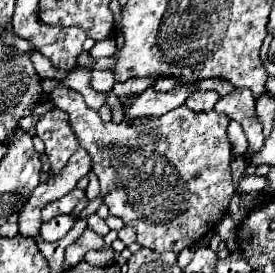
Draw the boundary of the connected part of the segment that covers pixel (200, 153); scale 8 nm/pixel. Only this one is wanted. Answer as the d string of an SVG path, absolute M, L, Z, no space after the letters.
M64 86L56 88L56 90L52 92L52 102L54 102L54 106L58 106L60 110L64 110L64 112L70 116L70 124L72 124L72 130L74 130L80 146L92 156L92 170L94 170L94 174L96 174L98 180L100 180L100 190L102 190L102 200L104 200L104 204L110 208L110 214L112 214L112 216L118 216L118 218L124 220L124 226L130 226L130 228L136 230L136 242L138 242L138 246L148 248L148 250L154 250L154 252L176 252L176 254L178 254L180 250L198 244L210 230L214 230L214 228L218 226L218 222L220 222L220 220L224 218L224 214L228 212L230 200L232 200L232 196L234 196L234 192L236 192L234 180L232 180L232 170L230 170L230 164L232 164L232 146L230 146L228 134L226 134L228 122L230 122L228 116L218 114L216 110L192 112L192 110L180 106L180 108L170 110L168 114L162 114L162 116L146 116L146 118L140 118L140 120L122 120L120 124L112 124L112 122L106 122L106 124L104 124L104 122L100 120L98 112L86 106L82 94L78 94L78 92L70 90L70 88L64 88Z

